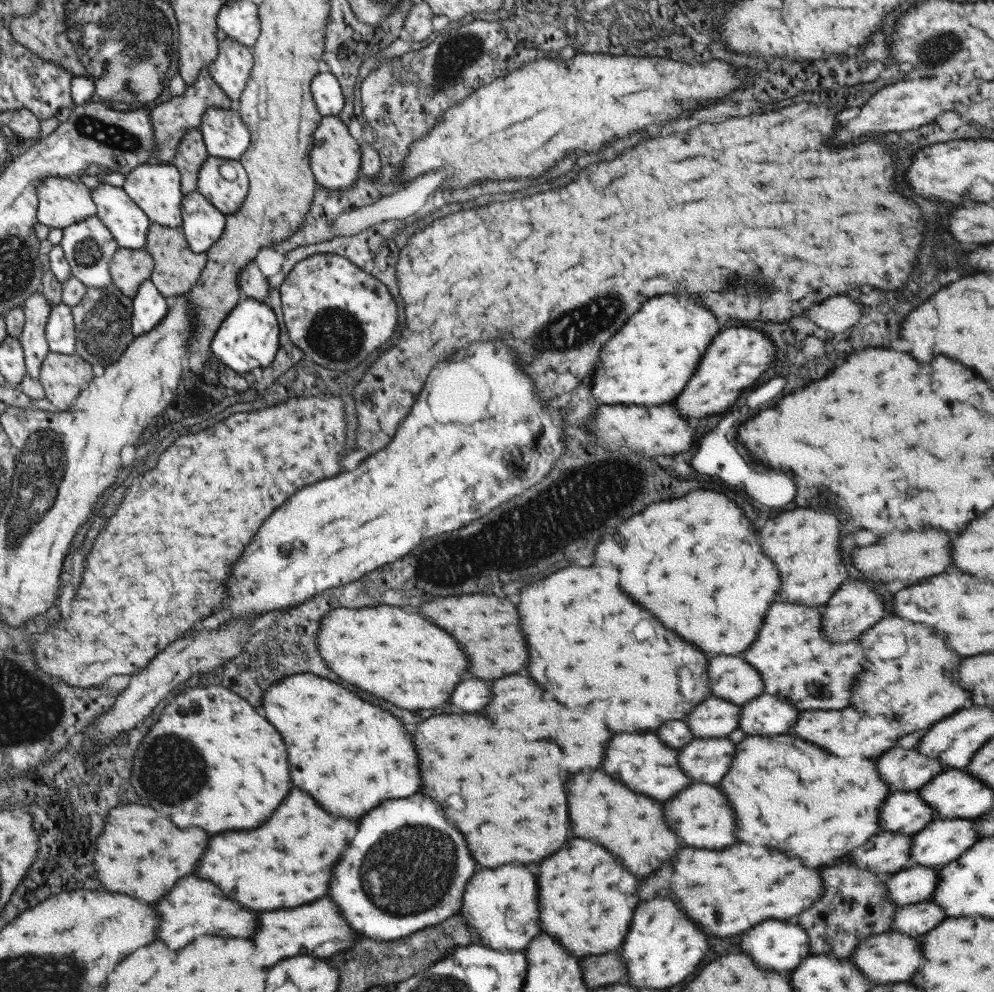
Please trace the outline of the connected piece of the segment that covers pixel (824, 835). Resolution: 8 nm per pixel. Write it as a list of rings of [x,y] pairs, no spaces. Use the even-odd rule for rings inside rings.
[[[792,734],[747,735],[736,744],[730,772],[728,776],[724,776],[724,780],[720,780],[718,786],[728,794],[734,810],[738,810],[736,834],[740,836],[740,840],[752,846],[778,848],[786,854],[790,854],[792,850],[792,856],[798,856],[806,866],[822,866],[836,858],[845,857],[852,848],[858,848],[880,833],[880,810],[888,794],[893,791],[878,774],[876,758],[864,758],[852,764],[844,764],[842,770],[830,770],[832,760],[828,758],[830,754],[826,750]],[[814,758],[824,758],[818,772],[814,770],[814,762],[810,762]]]

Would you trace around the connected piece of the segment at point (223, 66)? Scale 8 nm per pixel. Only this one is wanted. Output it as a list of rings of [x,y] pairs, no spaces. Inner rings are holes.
[[[227,36],[218,40],[216,60],[207,70],[228,98],[236,103],[244,92],[252,67],[252,49]]]

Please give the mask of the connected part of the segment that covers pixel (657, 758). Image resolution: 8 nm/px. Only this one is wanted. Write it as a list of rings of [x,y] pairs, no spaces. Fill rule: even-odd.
[[[616,734],[608,744],[602,768],[634,792],[652,794],[650,798],[656,800],[670,800],[692,784],[678,766],[678,749],[666,746],[656,734]]]

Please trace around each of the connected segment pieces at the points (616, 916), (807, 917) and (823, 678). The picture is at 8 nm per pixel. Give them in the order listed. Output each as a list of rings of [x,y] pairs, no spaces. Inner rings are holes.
[[[570,840],[560,852],[552,858],[546,858],[540,864],[538,890],[540,900],[540,921],[542,932],[560,939],[564,949],[577,958],[600,955],[607,951],[620,949],[630,929],[632,916],[641,900],[636,896],[636,888],[642,884],[638,876],[628,872],[628,868],[604,846],[590,840]]]
[[[845,861],[822,870],[820,879],[825,892],[821,894],[821,900],[792,920],[808,933],[811,956],[828,955],[840,960],[850,958],[858,944],[892,930],[894,914],[901,907],[889,900],[884,883],[887,878],[888,875],[876,874]]]
[[[777,601],[772,604],[758,640],[741,656],[758,669],[764,679],[764,692],[787,698],[800,711],[842,710],[850,707],[856,676],[864,672],[864,653],[860,637],[844,643],[832,643],[822,631],[822,605],[804,606]]]

